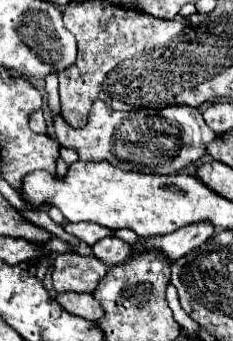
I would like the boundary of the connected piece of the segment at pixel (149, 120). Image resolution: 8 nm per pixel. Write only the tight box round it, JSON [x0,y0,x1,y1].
[53,100,215,174]

